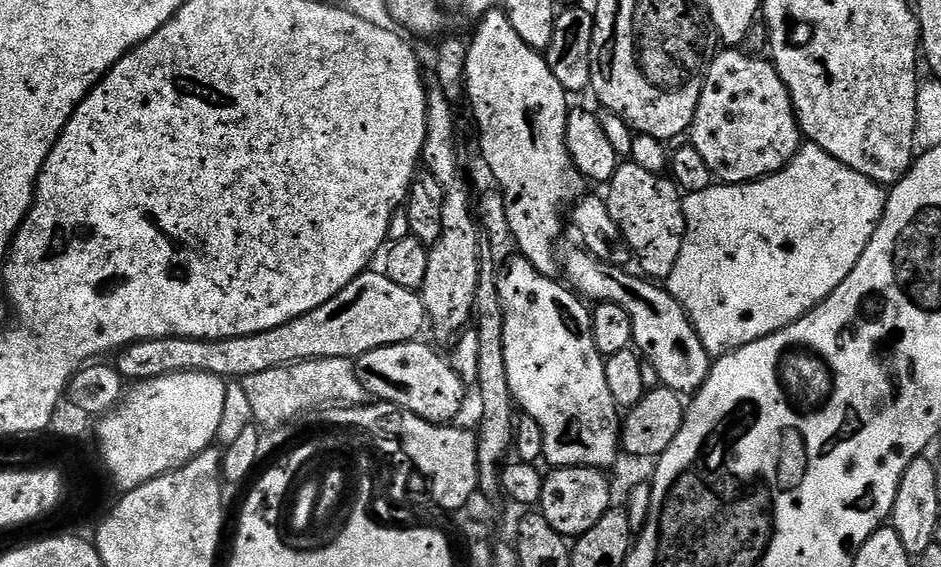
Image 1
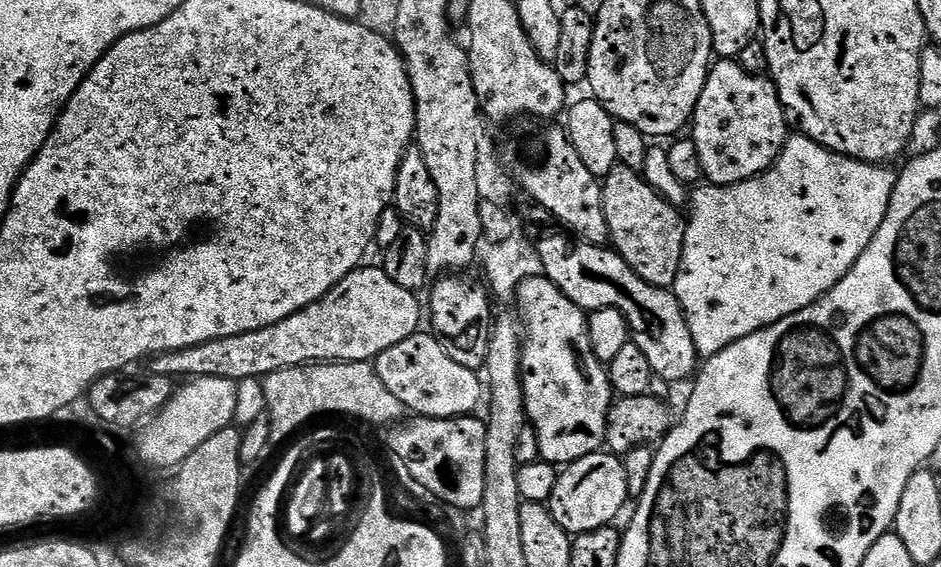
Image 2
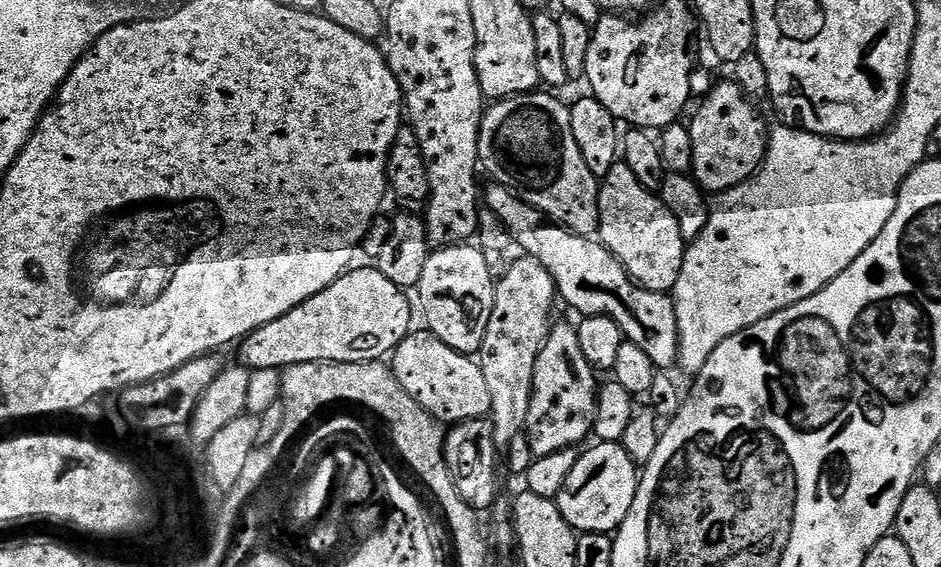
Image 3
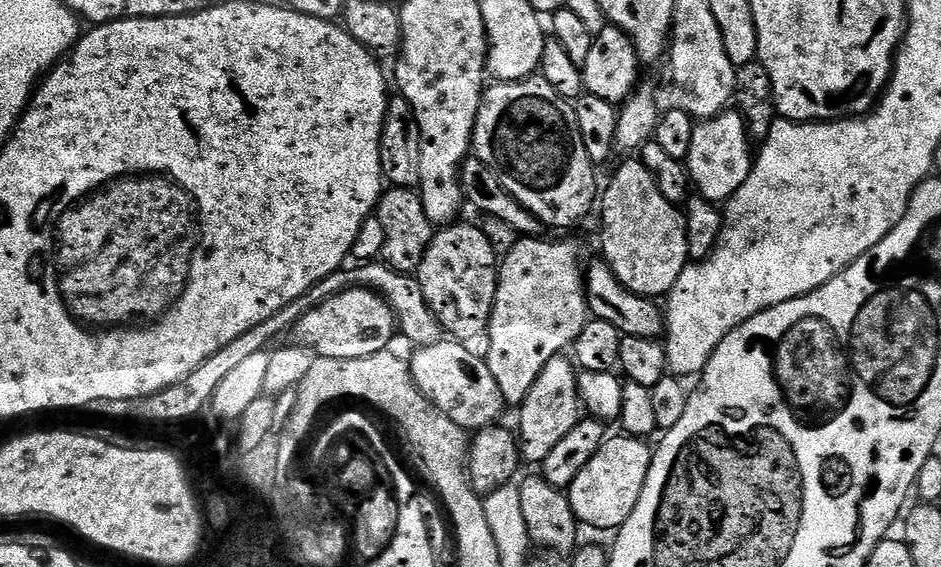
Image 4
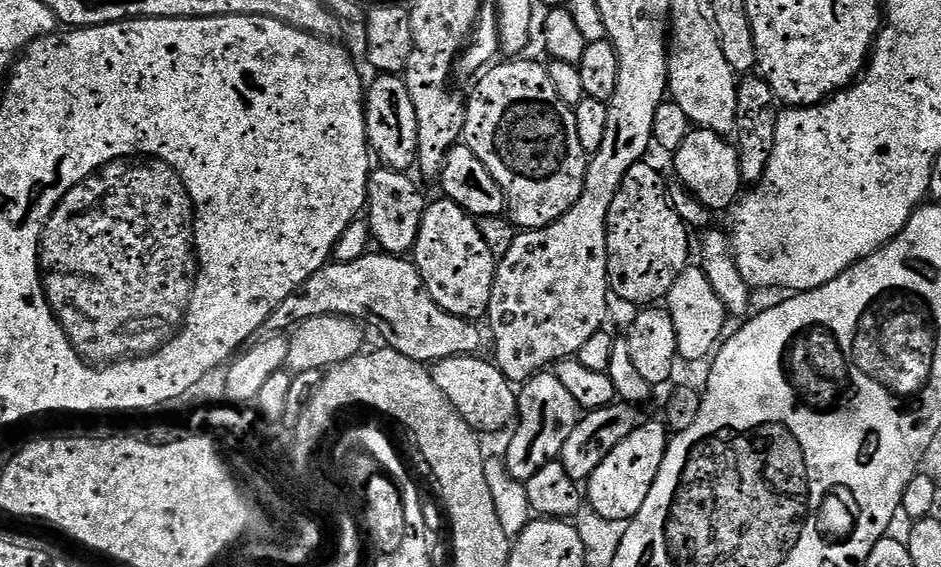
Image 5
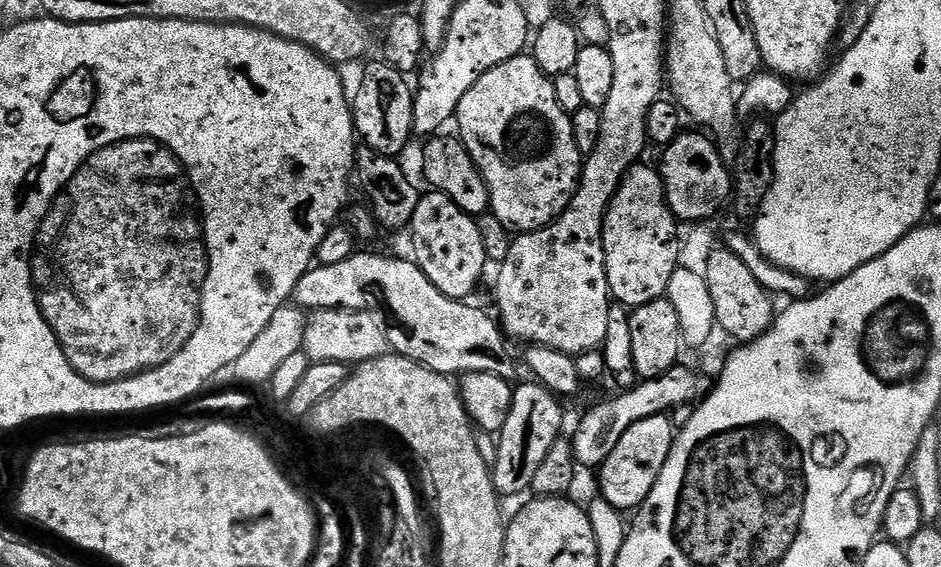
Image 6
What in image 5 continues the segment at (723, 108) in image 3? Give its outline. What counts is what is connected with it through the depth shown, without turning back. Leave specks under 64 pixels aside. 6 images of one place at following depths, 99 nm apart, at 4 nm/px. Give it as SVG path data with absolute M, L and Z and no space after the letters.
M697 127L674 154L675 179L683 184L693 196L697 196L707 208L712 209L713 213L720 214L723 208L730 207L731 209L737 203L741 195L740 188L742 189L740 163L736 150L737 145L731 139L714 133L710 129Z

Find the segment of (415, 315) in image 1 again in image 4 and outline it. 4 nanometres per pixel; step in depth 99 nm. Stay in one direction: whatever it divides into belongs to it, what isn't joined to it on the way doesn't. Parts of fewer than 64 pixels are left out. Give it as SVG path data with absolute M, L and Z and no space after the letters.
M348 288L331 296L314 310L310 310L297 322L294 329L295 343L308 348L317 357L326 358L366 358L378 354L389 347L388 344L398 332L396 316L383 296L370 288Z

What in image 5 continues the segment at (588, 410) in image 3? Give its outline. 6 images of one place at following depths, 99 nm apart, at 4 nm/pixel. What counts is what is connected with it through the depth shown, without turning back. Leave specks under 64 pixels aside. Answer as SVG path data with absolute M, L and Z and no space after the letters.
M555 371L537 372L518 392L518 415L514 421L516 433L508 444L508 456L503 457L509 474L515 480L527 481L533 478L542 466L555 461L581 415L582 409L566 391L566 386L558 382Z

